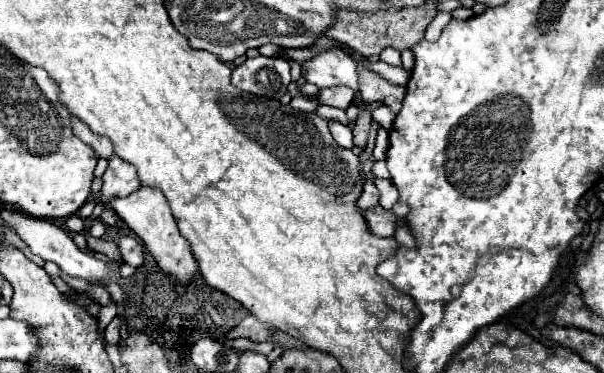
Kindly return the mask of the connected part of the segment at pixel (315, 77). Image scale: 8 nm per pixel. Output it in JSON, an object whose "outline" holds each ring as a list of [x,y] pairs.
{"outline":[[[339,49],[323,51],[311,61],[305,61],[301,67],[303,67],[305,79],[309,83],[315,83],[319,89],[345,85],[355,93],[359,91],[357,61]]]}

